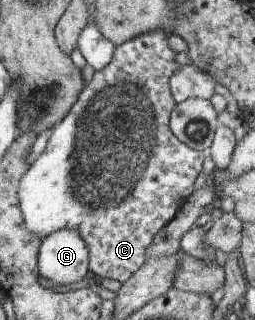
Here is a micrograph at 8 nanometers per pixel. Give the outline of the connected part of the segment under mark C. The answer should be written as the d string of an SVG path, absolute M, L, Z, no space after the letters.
M154 30L153 32L148 32L142 35L137 35L136 38L126 41L121 46L117 46L115 49L115 54L112 60L112 63L105 67L102 71L95 72L94 76L92 77L91 81L86 85L85 90L80 94L80 97L77 99L77 102L74 104L74 107L69 111L66 119L62 120L62 123L58 123L58 125L52 129L52 133L49 137L47 145L43 151L43 153L38 157L38 159L31 165L28 173L26 173L25 177L22 178L20 191L19 191L19 198L21 199L21 208L23 211L23 215L25 216L25 224L27 228L38 234L42 241L44 238L48 238L49 235L52 235L55 231L60 231L62 228L72 228L78 230L82 237L86 240L86 243L89 245L90 248L90 265L91 271L95 275L99 275L100 277L104 278L111 278L119 281L121 284L127 282L130 278L133 277L134 274L137 273L138 270L142 269L142 266L149 260L147 256L147 249L150 247L154 236L167 224L176 217L180 208L187 202L189 197L194 193L194 189L196 189L196 179L198 179L198 175L200 175L200 171L204 169L204 159L206 159L206 153L203 150L197 150L189 145L186 145L181 139L178 139L178 136L171 130L170 122L171 122L171 115L174 109L176 109L177 101L174 99L173 91L171 90L170 80L172 79L173 75L184 65L177 61L177 53L174 52L174 49L168 45L168 35L174 33L169 33L168 30Z

